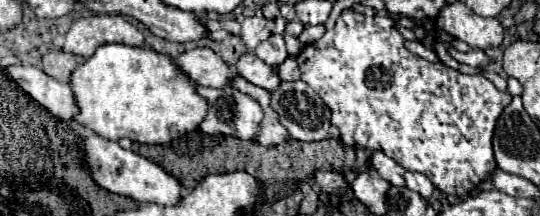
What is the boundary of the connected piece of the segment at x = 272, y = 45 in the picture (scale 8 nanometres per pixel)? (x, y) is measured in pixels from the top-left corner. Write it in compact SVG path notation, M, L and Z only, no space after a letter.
M272 35L270 39L262 41L254 53L266 63L266 65L272 65L272 67L278 67L284 63L284 59L288 57L286 53L286 47L284 47L284 39L280 35Z

